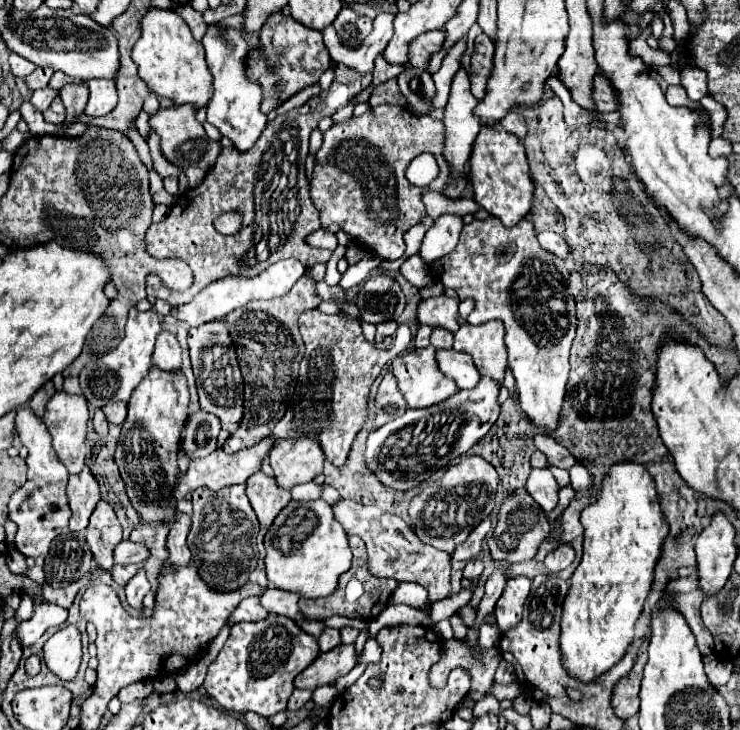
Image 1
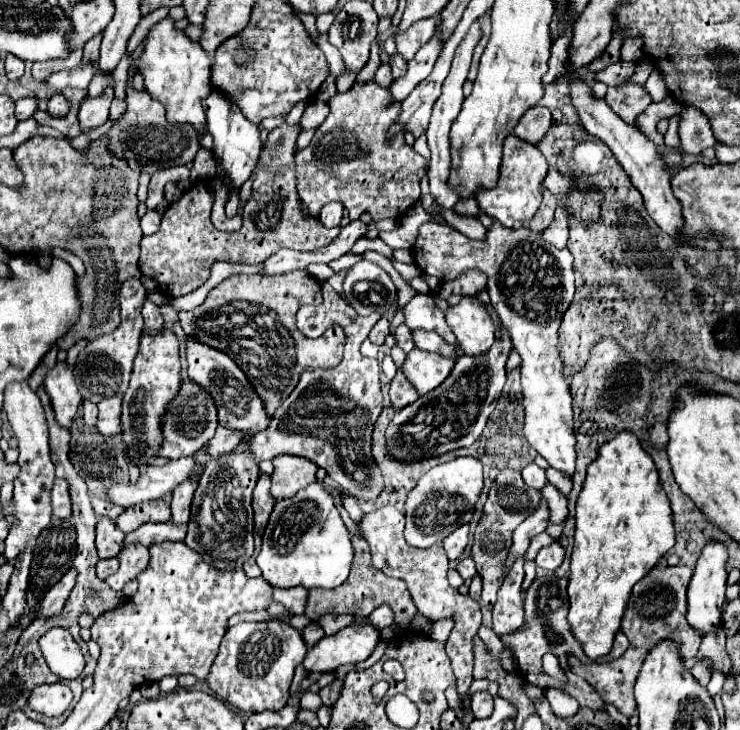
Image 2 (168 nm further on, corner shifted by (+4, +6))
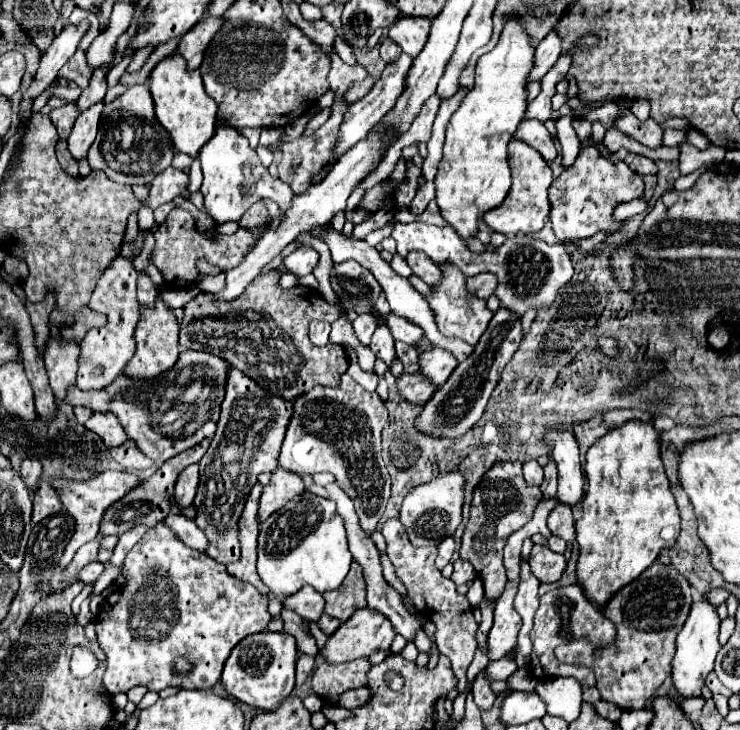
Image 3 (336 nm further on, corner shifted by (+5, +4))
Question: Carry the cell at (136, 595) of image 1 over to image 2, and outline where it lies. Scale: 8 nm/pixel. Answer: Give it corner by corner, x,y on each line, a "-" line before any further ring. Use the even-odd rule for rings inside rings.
128,545
126,549
120,551
118,559
120,559
120,569
106,579
114,591
122,591
128,581
136,579
138,573
144,571
144,567
148,567
150,555
144,545

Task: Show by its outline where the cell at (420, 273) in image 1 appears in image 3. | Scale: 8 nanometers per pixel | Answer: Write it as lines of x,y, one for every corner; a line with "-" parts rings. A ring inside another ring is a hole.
386,225
381,229
369,233
364,240
372,247
376,247
376,245
391,235
392,230
392,227

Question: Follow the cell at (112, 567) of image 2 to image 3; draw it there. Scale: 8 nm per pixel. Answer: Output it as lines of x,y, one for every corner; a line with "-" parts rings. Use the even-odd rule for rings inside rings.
93,561
93,563
87,563
81,571
79,571
79,581
83,581
83,583
95,583
97,581
97,577
103,573
103,569
105,569
105,565
103,563
99,563
99,561

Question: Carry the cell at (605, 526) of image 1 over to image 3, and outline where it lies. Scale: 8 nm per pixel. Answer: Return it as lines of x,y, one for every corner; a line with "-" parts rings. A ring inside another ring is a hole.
627,421
603,435
587,451
587,493
583,499
583,517
575,523
577,543
579,543
579,563
577,577
585,595
603,607
613,593
617,593
627,583
635,581
659,555
663,547
673,547
679,535
679,511
675,497
671,493
667,475
663,471
659,453
659,431
655,431
653,421

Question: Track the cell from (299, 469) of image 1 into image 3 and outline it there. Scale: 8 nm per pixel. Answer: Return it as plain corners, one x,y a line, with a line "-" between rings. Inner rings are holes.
277,467
271,475
271,483
267,487
263,487
263,495
261,495
261,503
259,503
259,521
265,521
271,513
275,513
277,509
281,509
287,501
291,501
295,495
303,493
305,485
301,481
299,475
289,473
281,467

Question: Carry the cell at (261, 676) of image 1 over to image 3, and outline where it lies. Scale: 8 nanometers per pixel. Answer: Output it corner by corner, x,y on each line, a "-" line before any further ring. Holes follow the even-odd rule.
257,633
245,637
229,655
221,683
227,693
235,699
259,707
263,711
279,707
295,687
295,661
297,645
295,639
287,633

